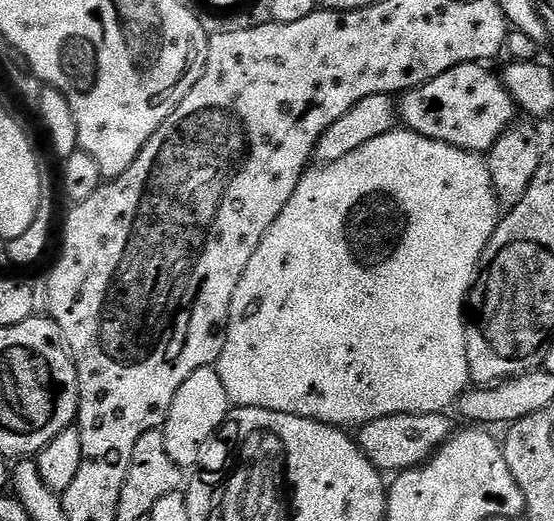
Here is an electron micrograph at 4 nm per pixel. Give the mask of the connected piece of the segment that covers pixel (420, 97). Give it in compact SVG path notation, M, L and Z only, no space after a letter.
M482 62L462 63L441 73L441 77L433 77L433 81L421 87L402 92L397 103L397 115L402 126L421 137L448 143L462 151L490 151L507 128L516 122L517 108L502 78L487 67L490 66Z

